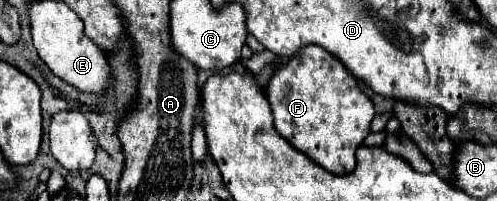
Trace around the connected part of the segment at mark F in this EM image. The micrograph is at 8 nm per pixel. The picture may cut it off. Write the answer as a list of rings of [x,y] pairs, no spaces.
[[[318,45],[302,51],[278,69],[266,89],[276,131],[326,171],[348,175],[356,167],[356,149],[370,133],[374,105],[338,57]]]

